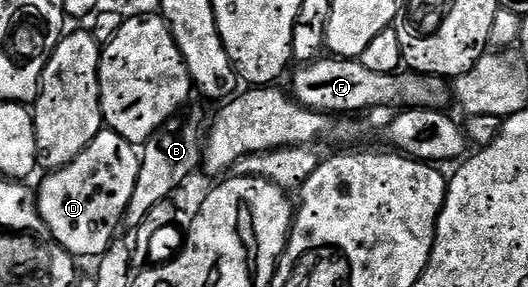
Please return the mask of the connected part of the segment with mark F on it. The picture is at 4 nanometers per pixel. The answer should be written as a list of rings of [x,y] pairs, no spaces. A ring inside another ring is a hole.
[[[319,58],[310,64],[295,67],[292,95],[299,104],[314,112],[366,112],[369,108],[436,108],[449,109],[452,104],[452,84],[444,76],[425,76],[423,72],[399,70],[376,74],[362,64],[361,59]]]

